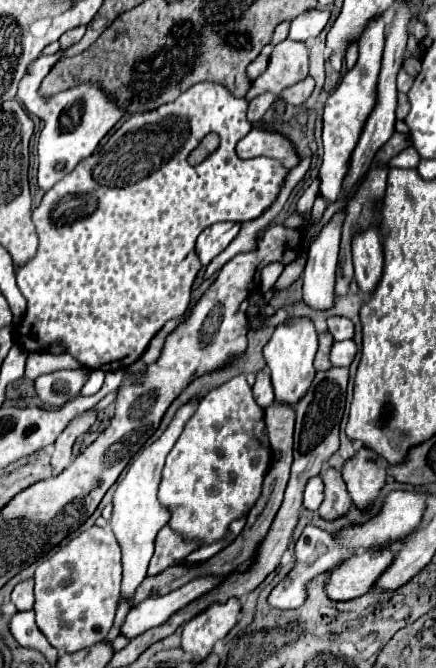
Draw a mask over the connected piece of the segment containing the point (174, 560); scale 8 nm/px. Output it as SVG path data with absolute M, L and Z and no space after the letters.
M170 525L162 527L156 537L156 551L150 561L148 575L158 575L166 567L178 565L178 561L182 561L188 553L192 553L196 549L198 549L198 545L194 545L194 541L182 541L182 537L178 537L178 533L174 533L170 529Z

